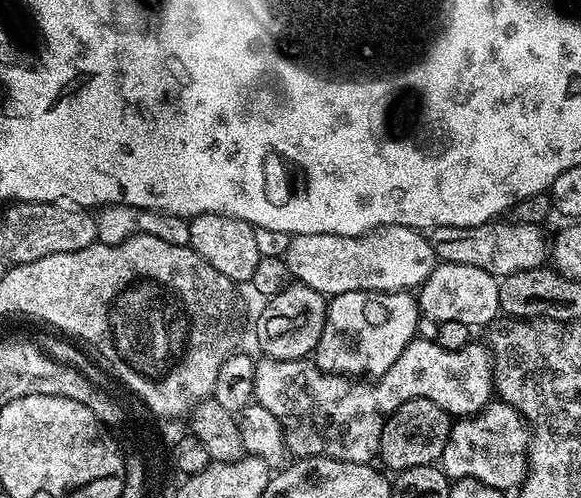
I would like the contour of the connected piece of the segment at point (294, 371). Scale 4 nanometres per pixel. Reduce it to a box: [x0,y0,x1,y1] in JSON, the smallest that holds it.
[252,338,494,464]

